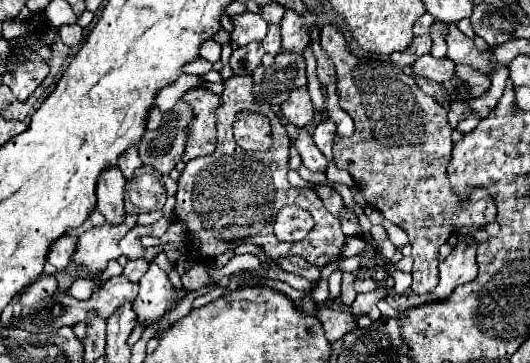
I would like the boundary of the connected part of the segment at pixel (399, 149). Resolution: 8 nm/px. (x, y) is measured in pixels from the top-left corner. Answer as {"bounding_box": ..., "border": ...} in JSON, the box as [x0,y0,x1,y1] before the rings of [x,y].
{"bounding_box":[320,25,496,295],"border":[[[324,25],[320,31],[320,47],[328,53],[330,61],[336,67],[338,75],[338,95],[340,95],[340,107],[348,111],[348,115],[354,119],[356,131],[352,137],[334,137],[334,161],[338,169],[348,171],[358,187],[362,189],[366,201],[380,209],[386,219],[400,225],[412,243],[412,291],[416,295],[430,295],[432,287],[436,287],[438,279],[438,247],[446,243],[448,237],[454,235],[454,231],[466,228],[476,228],[488,225],[496,219],[496,203],[488,195],[485,188],[474,189],[466,201],[458,199],[454,191],[448,185],[446,165],[450,161],[452,151],[452,127],[446,119],[446,109],[436,103],[430,95],[426,95],[418,83],[408,77],[406,73],[400,73],[400,65],[390,65],[388,61],[380,59],[366,59],[356,57],[348,49],[348,41],[344,33],[338,29],[338,25]]]}

